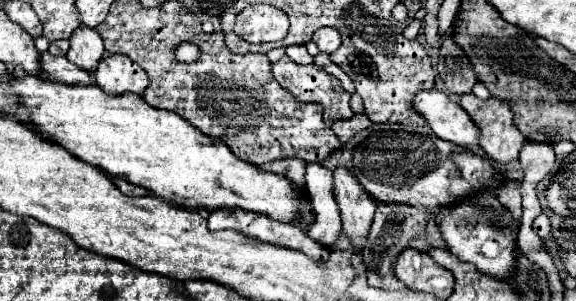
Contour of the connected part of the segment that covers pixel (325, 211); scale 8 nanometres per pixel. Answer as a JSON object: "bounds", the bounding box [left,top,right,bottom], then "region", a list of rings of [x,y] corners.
{"bounds":[306,164,342,248],"region":[[[308,164],[306,188],[316,214],[316,222],[310,226],[308,236],[326,248],[332,248],[342,232],[340,210],[332,192],[332,170],[322,164]]]}

